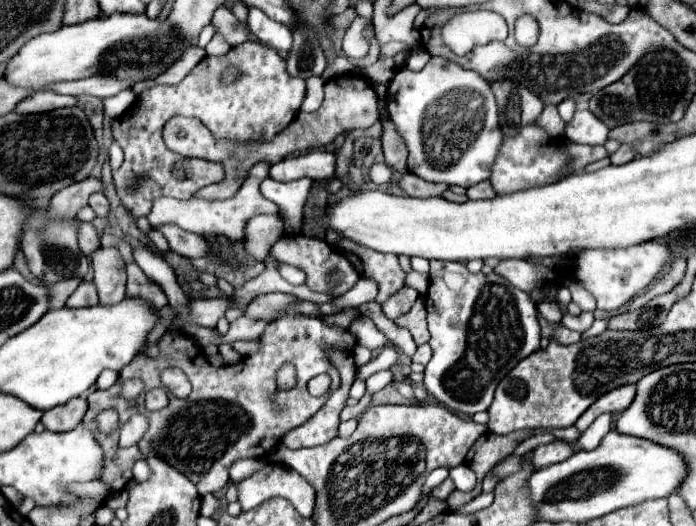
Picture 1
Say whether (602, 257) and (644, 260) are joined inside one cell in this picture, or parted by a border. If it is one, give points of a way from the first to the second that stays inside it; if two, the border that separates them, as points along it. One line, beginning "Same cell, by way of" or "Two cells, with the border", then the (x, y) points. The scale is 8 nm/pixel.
Same cell, by way of (621, 259)

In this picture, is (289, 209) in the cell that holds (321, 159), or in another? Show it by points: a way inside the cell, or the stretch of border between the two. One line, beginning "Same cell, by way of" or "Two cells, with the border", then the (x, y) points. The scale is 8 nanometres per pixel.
Two cells, with the border (269, 180), (287, 183), (303, 179), (304, 177), (308, 177), (308, 179), (313, 179), (315, 182)

